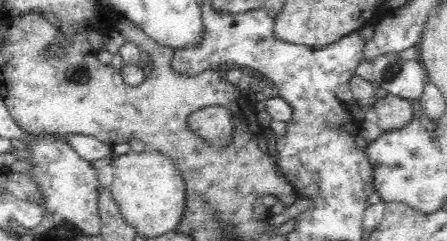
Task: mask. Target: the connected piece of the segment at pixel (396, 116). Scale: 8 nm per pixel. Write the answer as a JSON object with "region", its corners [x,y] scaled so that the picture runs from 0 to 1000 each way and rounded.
{"region":[[[866,394],[859,411],[846,415],[834,456],[843,469],[843,515],[857,548],[902,531],[926,477],[919,415],[879,394]]]}

